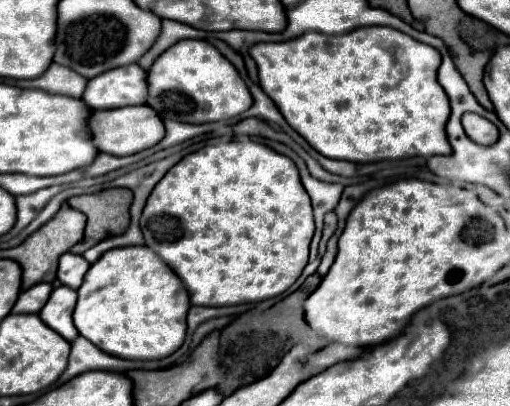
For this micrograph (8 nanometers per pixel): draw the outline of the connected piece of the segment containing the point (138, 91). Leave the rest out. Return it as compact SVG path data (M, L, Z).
M139 65L117 67L91 79L83 97L91 109L119 109L147 103L147 73Z

